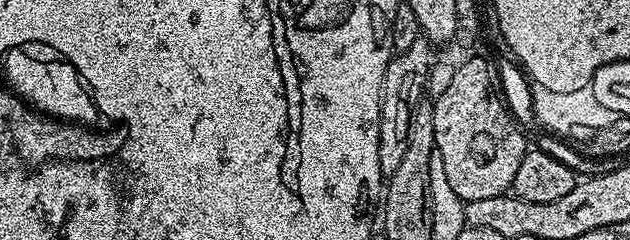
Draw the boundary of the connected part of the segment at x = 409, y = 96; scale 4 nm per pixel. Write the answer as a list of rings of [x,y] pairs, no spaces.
[[[420,37],[408,49],[397,52],[384,73],[380,117],[380,169],[383,176],[389,177],[396,173],[396,168],[400,166],[404,152],[408,149],[408,129],[412,125],[412,113],[414,108],[423,102],[424,92],[428,87],[432,62],[430,50],[432,50],[430,40]]]

